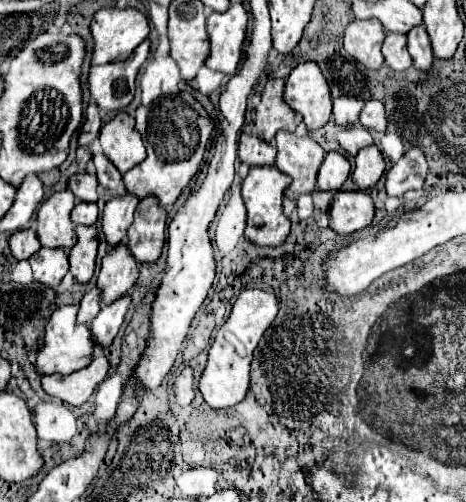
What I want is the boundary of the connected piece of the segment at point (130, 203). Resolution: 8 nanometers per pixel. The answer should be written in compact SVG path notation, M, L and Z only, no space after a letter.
M125 194L125 198L109 198L103 208L103 234L109 246L119 244L125 238L129 224L133 222L133 212L139 204L139 198L133 194Z

